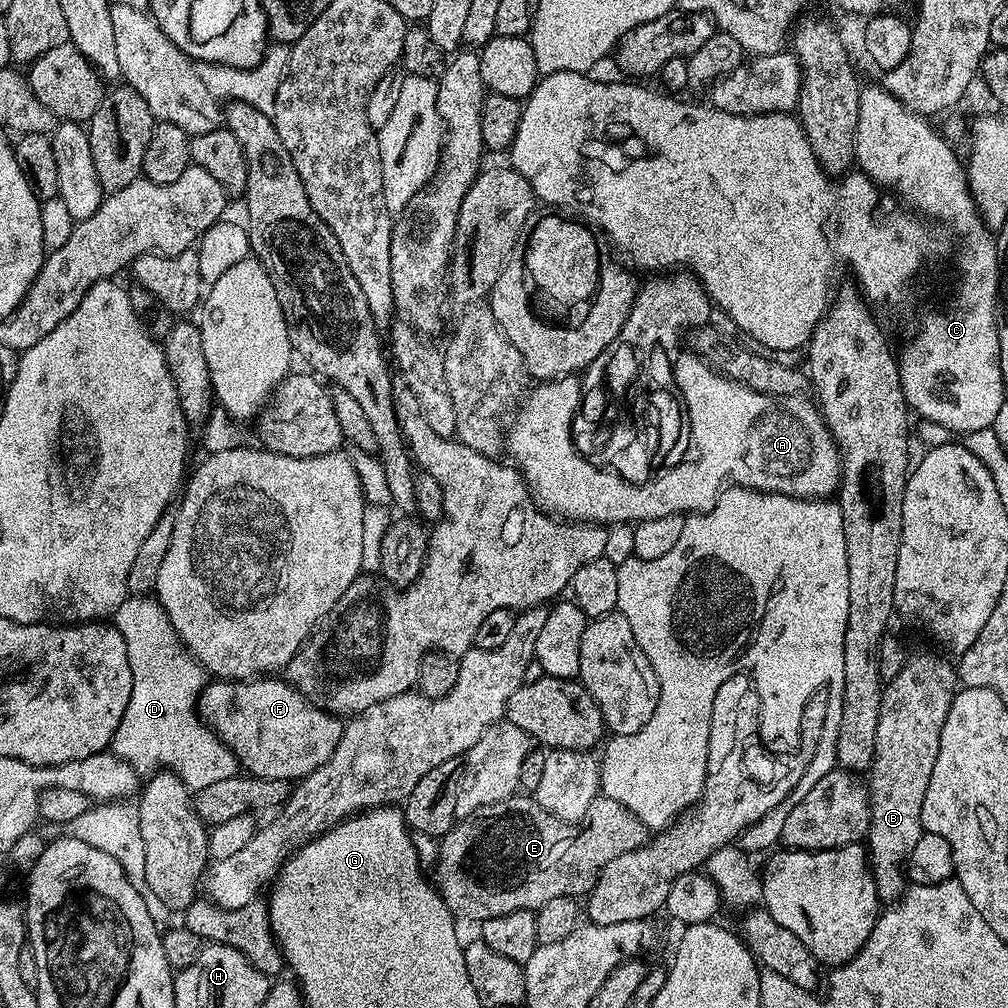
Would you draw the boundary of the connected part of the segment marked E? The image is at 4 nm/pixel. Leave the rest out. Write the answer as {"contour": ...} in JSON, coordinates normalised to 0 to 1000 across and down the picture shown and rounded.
{"contour":[[[513,788],[498,796],[490,796],[477,802],[474,808],[453,813],[448,821],[436,834],[437,849],[432,857],[432,880],[442,895],[445,906],[464,913],[479,915],[498,907],[510,907],[510,903],[527,905],[536,901],[546,891],[582,890],[593,875],[597,863],[613,847],[633,843],[644,832],[644,822],[621,800],[609,796],[609,792],[593,789],[574,815],[550,812],[524,788]]]}

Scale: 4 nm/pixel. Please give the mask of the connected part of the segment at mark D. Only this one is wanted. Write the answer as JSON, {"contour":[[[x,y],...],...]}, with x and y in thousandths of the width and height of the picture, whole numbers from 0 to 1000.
{"contour":[[[147,589],[128,590],[113,609],[113,621],[127,638],[131,688],[125,708],[121,708],[121,716],[117,716],[117,724],[109,739],[111,749],[124,754],[136,768],[154,768],[160,764],[172,766],[188,784],[197,784],[235,769],[235,747],[223,740],[198,713],[198,688],[204,682],[202,662],[187,648],[158,595]]]}

